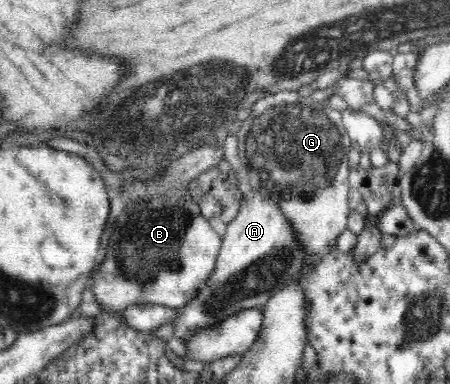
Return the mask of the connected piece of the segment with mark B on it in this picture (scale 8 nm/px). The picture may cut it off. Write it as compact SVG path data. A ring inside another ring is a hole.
M186 191L145 196L116 217L106 243L106 257L91 275L90 290L102 309L123 311L136 304L186 305L214 271L222 236L201 214Z

